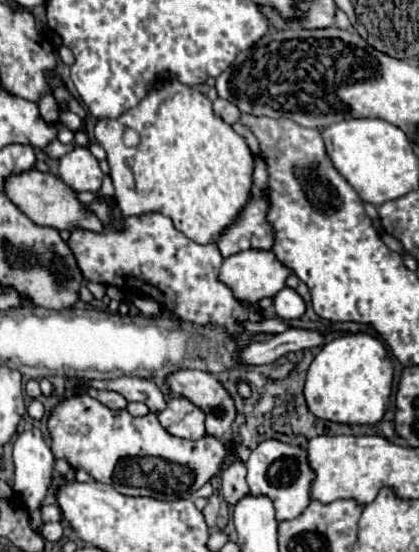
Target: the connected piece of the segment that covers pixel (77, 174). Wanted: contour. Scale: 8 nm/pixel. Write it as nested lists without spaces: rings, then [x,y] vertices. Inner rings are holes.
[[[75,145],[59,159],[59,177],[75,191],[99,191],[103,173],[89,149]]]

